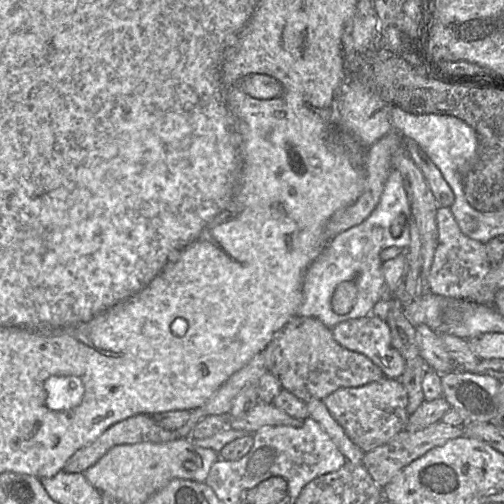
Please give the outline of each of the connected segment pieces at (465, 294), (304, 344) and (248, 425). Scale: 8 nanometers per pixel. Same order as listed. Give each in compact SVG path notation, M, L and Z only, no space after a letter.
M449 207L437 210L438 245L427 277L428 292L443 298L458 299L479 305L491 305L496 292L486 285L486 276L492 268L485 244L465 236Z
M292 317L268 343L263 354L267 371L277 378L282 389L289 391L304 403L323 400L340 388L360 387L385 377L382 370L371 359L362 353L341 346L334 339L331 328L311 317Z
M258 403L241 418L228 418L228 427L234 430L243 430L255 433L264 426L291 426L299 428L304 420L289 416L272 403Z

